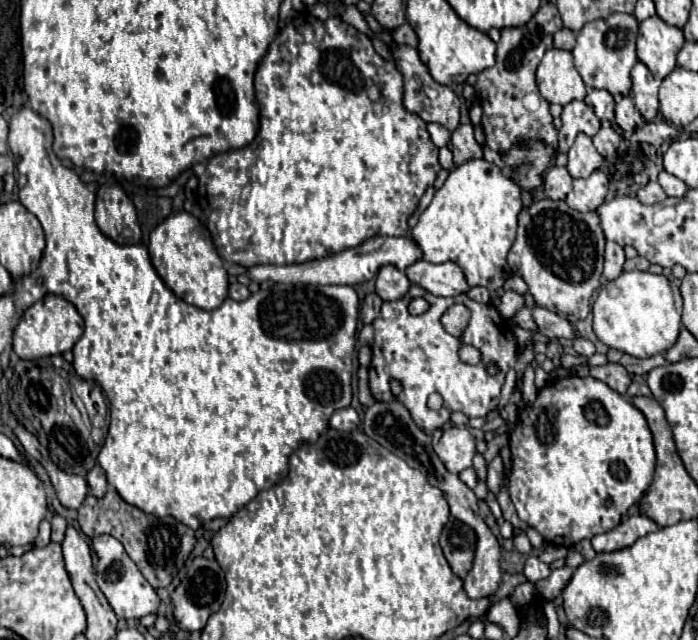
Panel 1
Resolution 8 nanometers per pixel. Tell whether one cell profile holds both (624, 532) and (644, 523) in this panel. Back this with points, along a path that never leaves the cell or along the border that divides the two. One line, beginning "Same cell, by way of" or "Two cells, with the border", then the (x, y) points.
Same cell, by way of (632, 522)

